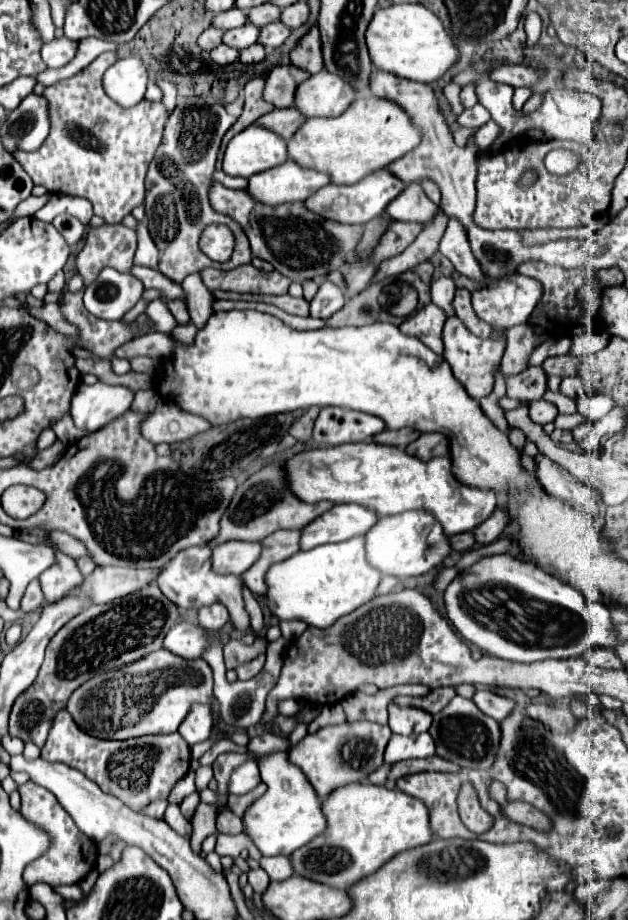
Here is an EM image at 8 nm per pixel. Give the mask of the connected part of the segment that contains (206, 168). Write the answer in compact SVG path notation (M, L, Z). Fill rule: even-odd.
M190 96L178 102L174 114L170 114L162 144L148 168L146 174L146 218L148 218L148 230L154 240L154 244L160 250L160 262L158 270L172 282L182 282L188 274L202 272L204 268L218 268L218 270L234 270L238 266L252 262L252 252L248 238L242 230L242 226L226 216L216 212L210 206L208 190L212 182L212 174L216 170L216 156L222 142L222 136L226 130L236 122L224 106L220 104L206 104L198 96ZM210 222L224 222L234 230L236 248L228 262L218 264L206 258L198 248L198 238Z

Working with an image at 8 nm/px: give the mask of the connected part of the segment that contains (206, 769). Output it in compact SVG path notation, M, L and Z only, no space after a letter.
M202 766L196 770L196 792L202 792L204 788L208 788L208 782L212 780L212 768L210 766Z

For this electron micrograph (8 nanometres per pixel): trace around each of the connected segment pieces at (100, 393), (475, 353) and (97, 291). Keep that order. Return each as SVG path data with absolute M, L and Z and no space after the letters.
M96 382L94 386L80 384L72 396L70 414L76 428L94 432L124 414L130 404L132 390L126 386L106 386L104 382Z
M458 316L448 318L446 326L444 326L444 358L450 364L456 380L466 388L466 392L474 398L480 400L484 396L488 396L494 388L494 374L500 368L500 360L504 356L506 350L506 342L502 336L496 338L480 338L476 334L472 334Z
M104 268L98 278L84 288L84 306L102 320L120 320L142 296L144 286L130 274Z

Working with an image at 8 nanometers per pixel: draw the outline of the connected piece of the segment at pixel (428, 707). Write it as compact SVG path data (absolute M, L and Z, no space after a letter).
M436 688L436 690L432 690L428 696L422 696L422 698L396 696L392 702L394 702L396 706L412 706L412 708L426 710L428 714L436 714L436 712L440 712L454 696L456 696L454 688Z

